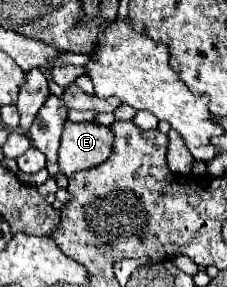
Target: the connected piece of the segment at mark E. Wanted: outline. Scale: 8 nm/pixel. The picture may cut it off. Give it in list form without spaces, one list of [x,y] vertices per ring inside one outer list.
[[[71,122],[63,124],[63,138],[59,150],[59,166],[65,176],[79,170],[99,166],[113,152],[113,132],[99,122]]]

